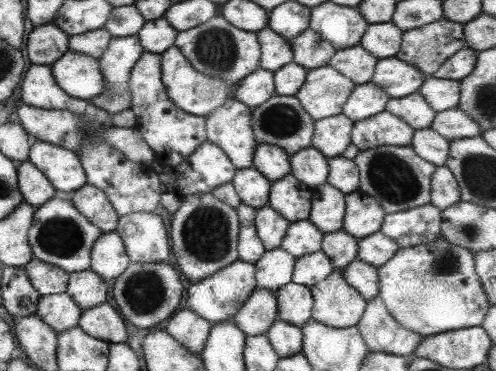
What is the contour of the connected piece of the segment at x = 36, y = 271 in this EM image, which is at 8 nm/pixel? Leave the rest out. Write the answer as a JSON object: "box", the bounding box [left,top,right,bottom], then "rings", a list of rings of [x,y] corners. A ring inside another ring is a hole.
{"box":[23,258,69,296],"rings":[[[32,258],[27,265],[23,266],[25,275],[30,284],[41,296],[64,293],[66,291],[69,274],[54,265],[43,263]]]}

